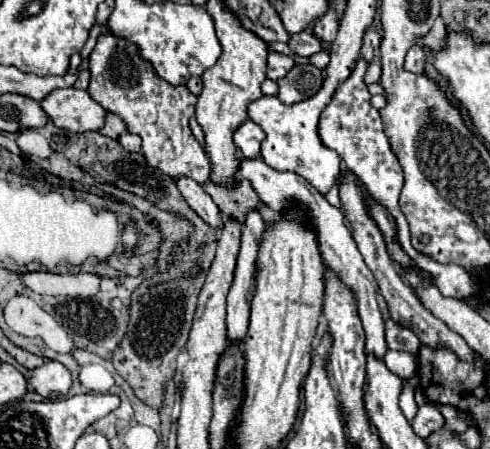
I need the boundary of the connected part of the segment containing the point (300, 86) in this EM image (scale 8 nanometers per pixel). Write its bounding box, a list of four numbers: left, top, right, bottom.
[278,65,322,105]

